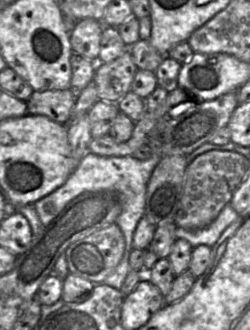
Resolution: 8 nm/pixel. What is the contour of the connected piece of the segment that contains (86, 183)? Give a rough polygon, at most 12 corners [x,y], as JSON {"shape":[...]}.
{"shape":[[87,152],[64,185],[33,204],[49,225],[84,192],[116,191],[125,257],[161,158]]}

